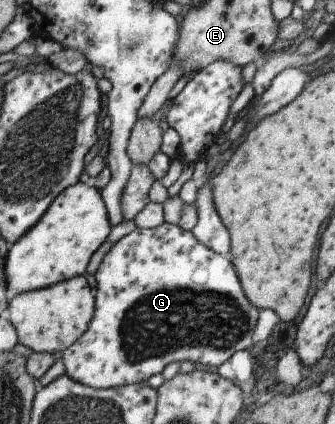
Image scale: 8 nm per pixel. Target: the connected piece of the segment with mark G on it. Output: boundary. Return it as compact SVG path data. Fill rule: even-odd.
M162 223L156 228L151 229L135 228L133 232L129 232L129 234L123 236L123 238L117 240L112 245L94 274L95 284L97 286L95 286L95 312L93 312L93 318L87 324L85 332L71 346L67 346L58 355L61 364L63 364L64 374L67 374L67 378L71 378L71 380L75 380L75 382L79 382L83 386L106 390L107 388L116 388L125 384L147 381L151 376L161 373L165 366L171 362L181 363L183 361L191 361L196 367L215 369L223 364L223 362L229 360L235 352L247 350L247 348L254 344L256 340L253 330L255 330L255 324L258 320L258 310L255 310L245 300L245 296L241 294L239 280L237 280L237 276L235 276L235 272L231 268L231 262L225 260L223 256L219 256L219 254L215 254L215 252L204 248L197 242L190 231L181 230L177 225Z

